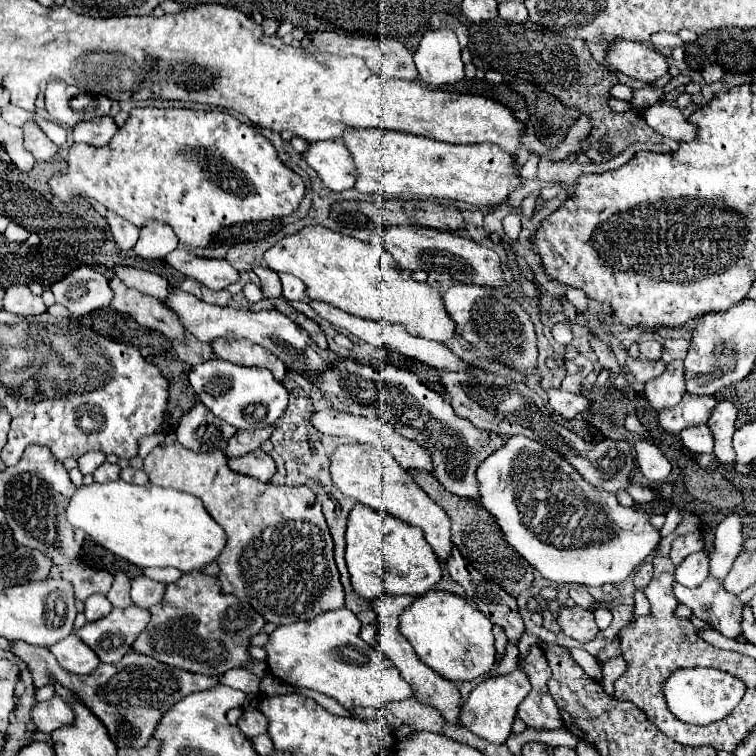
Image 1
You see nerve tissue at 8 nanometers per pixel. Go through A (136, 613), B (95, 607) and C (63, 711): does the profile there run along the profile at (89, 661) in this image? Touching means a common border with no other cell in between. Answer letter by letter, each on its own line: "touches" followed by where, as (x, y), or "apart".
A: touches (87, 645)
B: apart
C: apart

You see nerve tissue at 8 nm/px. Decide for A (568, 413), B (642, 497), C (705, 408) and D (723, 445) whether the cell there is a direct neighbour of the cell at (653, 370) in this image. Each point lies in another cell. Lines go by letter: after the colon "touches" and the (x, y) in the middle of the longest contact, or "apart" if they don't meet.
A: apart
B: apart
C: apart
D: apart

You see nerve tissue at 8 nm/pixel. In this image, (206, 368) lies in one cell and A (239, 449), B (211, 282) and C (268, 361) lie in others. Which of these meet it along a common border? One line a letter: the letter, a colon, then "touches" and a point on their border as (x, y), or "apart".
A: touches (254, 429)
B: apart
C: touches (251, 366)

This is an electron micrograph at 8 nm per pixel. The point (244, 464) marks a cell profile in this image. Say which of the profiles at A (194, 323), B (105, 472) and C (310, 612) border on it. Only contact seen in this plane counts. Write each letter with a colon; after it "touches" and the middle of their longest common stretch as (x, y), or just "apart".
A: apart
B: apart
C: touches (243, 473)

